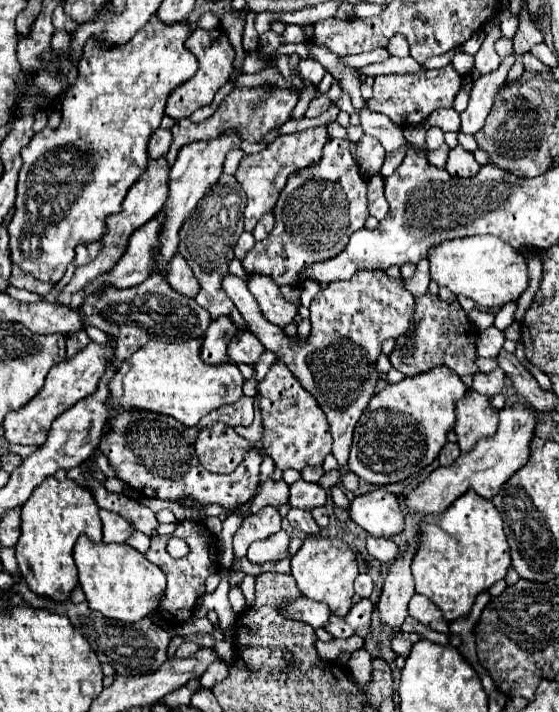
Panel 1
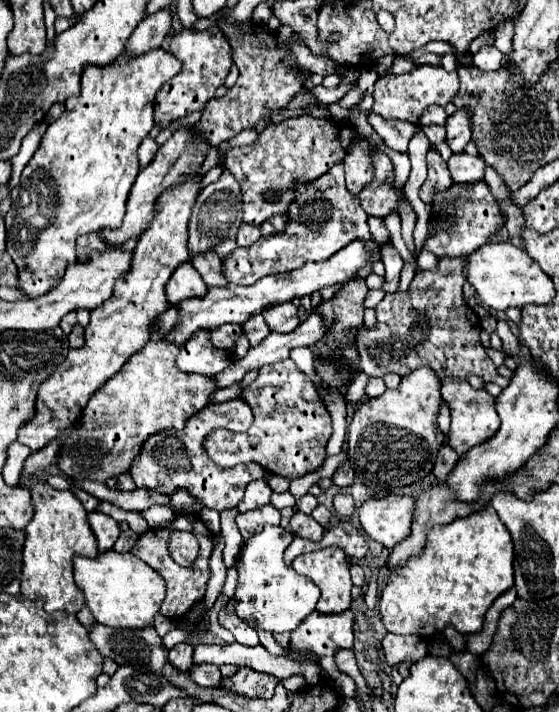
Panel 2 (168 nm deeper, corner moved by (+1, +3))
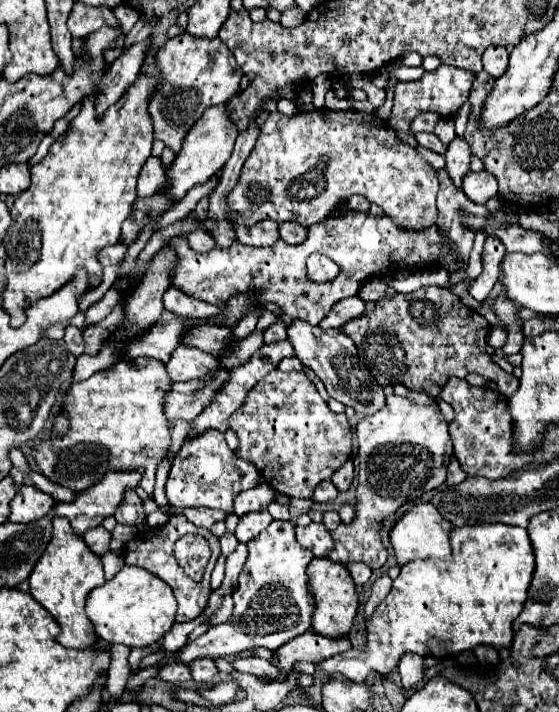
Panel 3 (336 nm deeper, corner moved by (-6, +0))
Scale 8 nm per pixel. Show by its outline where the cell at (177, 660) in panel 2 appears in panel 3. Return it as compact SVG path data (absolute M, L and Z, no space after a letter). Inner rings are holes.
M168 663L158 671L158 679L168 681L168 683L182 683L190 679L190 671L182 663Z

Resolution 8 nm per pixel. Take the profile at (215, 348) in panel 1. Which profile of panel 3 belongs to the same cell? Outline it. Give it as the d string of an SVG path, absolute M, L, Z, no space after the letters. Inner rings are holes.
M176 347L172 351L170 361L166 363L168 377L172 381L190 381L190 379L200 379L212 371L218 369L218 359L192 347Z

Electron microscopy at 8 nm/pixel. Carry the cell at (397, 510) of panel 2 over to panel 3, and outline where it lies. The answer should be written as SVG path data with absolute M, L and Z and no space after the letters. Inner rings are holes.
M432 503L416 505L390 531L390 541L392 541L398 563L406 565L414 559L446 559L452 553L450 531L452 531L452 523L446 523L446 519L436 511Z

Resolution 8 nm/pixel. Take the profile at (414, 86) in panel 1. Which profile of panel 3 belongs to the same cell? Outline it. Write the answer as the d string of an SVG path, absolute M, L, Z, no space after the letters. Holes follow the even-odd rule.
M440 65L436 71L424 73L422 79L412 81L412 83L398 83L396 85L396 95L394 95L394 107L390 113L390 127L396 131L410 131L410 123L412 119L422 113L422 111L432 111L432 113L440 113L444 117L448 115L456 115L456 111L462 107L462 103L468 99L470 89L472 89L472 81L476 79L474 71L466 71L466 69L458 69L458 67L448 67L448 65Z

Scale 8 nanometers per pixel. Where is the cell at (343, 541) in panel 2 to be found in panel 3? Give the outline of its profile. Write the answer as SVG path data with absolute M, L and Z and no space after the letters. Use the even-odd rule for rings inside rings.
M410 391L408 397L388 395L386 407L372 417L364 417L358 427L358 487L356 487L356 517L348 524L334 529L334 551L330 561L350 563L362 561L370 569L380 569L388 551L380 539L380 525L394 515L406 501L418 499L426 491L436 489L446 481L446 467L452 459L452 439L448 435L448 421L442 417L438 403L426 393Z

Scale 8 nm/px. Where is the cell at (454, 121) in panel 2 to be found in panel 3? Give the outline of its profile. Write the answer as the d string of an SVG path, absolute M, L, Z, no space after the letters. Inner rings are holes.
M456 137L450 145L448 145L448 151L446 151L446 171L448 171L448 177L452 179L452 183L460 189L462 187L462 179L464 175L470 171L470 147L468 143L462 139L462 137Z

